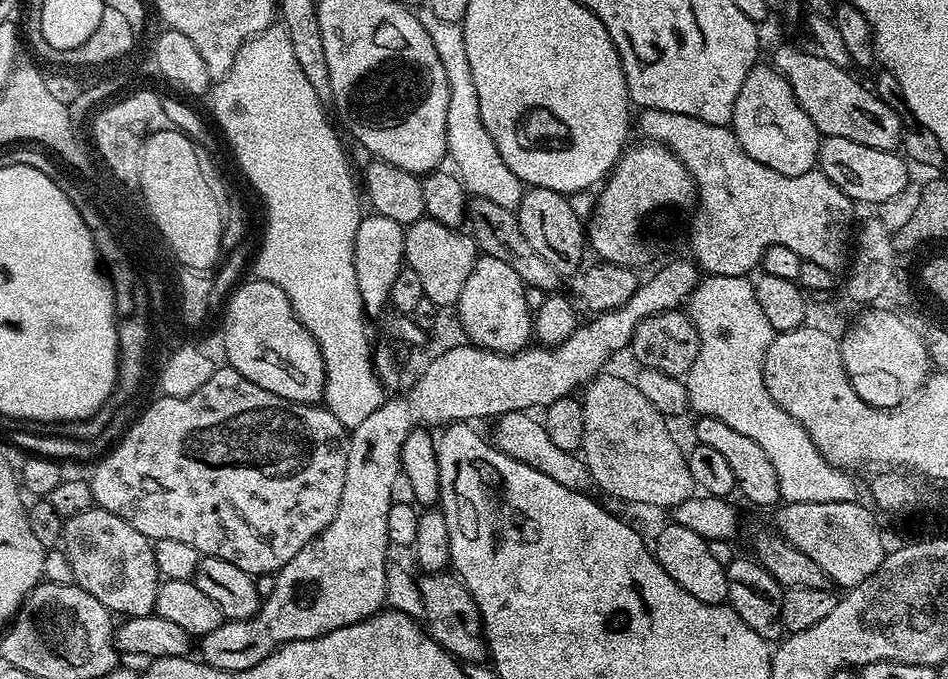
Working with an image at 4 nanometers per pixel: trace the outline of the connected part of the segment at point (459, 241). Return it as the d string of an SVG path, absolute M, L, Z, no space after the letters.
M423 219L404 229L404 264L418 274L422 282L424 299L434 302L437 309L451 309L460 300L466 278L474 270L478 259L475 240L467 231L447 228L437 220Z

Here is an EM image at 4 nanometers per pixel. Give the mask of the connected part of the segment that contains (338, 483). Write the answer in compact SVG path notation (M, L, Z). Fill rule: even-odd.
M230 366L217 367L212 376L194 394L186 398L174 398L161 395L136 421L132 429L120 440L120 445L109 456L101 455L95 461L96 469L90 475L93 505L134 526L149 540L155 542L162 538L175 538L177 542L186 542L198 550L201 557L213 556L223 562L233 563L239 570L244 570L255 578L271 577L282 570L306 542L310 542L330 522L334 522L334 514L338 514L338 502L342 502L342 486L346 486L346 462L348 461L349 429L334 418L327 406L315 404L295 404L292 400L284 400L278 394L270 394L270 390L262 390L262 386L254 386L250 378L242 378L238 370Z

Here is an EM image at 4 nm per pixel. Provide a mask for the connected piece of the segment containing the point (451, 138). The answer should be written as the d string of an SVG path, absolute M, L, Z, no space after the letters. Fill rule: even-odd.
M426 6L419 9L418 15L424 29L432 34L434 50L438 50L438 58L442 58L442 70L446 70L446 82L450 86L450 110L446 110L447 159L450 164L452 160L451 167L455 175L462 178L465 189L473 197L490 198L490 202L498 206L515 209L526 188L510 170L510 166L502 162L502 154L498 154L498 146L494 146L494 138L490 138L488 131L481 125L478 90L472 88L470 61L466 58L464 29L459 24L442 22L442 18L437 18L434 10Z

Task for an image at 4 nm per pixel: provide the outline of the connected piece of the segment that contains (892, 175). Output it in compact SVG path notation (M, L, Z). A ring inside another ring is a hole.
M826 136L820 142L819 171L824 172L826 178L830 178L830 182L834 182L834 186L838 186L838 190L845 192L853 202L860 203L861 200L864 204L878 206L882 202L894 198L894 194L902 194L902 190L909 187L910 184L907 167L909 168L909 165L903 155L886 150L874 150L874 146L862 146L862 142L850 142L850 138Z

